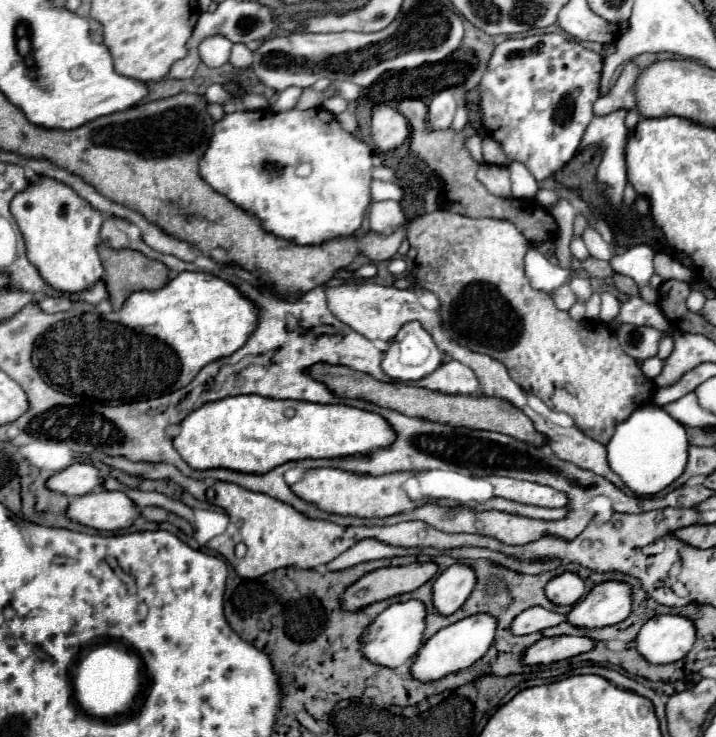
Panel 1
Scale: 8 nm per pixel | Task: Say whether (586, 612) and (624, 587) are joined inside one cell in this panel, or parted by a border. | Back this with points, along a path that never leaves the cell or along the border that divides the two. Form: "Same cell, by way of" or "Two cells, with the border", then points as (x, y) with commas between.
Same cell, by way of (588, 614)

